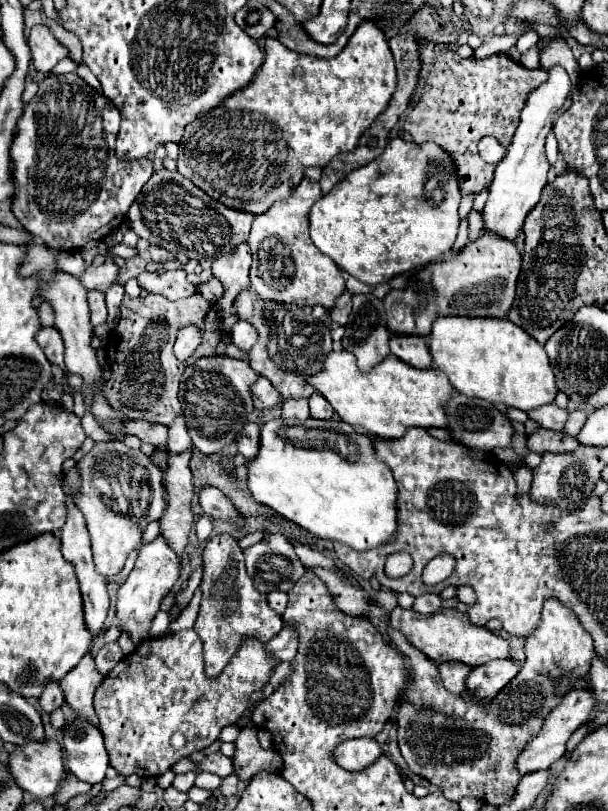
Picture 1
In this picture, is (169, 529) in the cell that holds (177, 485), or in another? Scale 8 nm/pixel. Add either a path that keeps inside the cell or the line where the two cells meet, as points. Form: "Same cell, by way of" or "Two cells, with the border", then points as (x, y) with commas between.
Same cell, by way of (173, 507)

